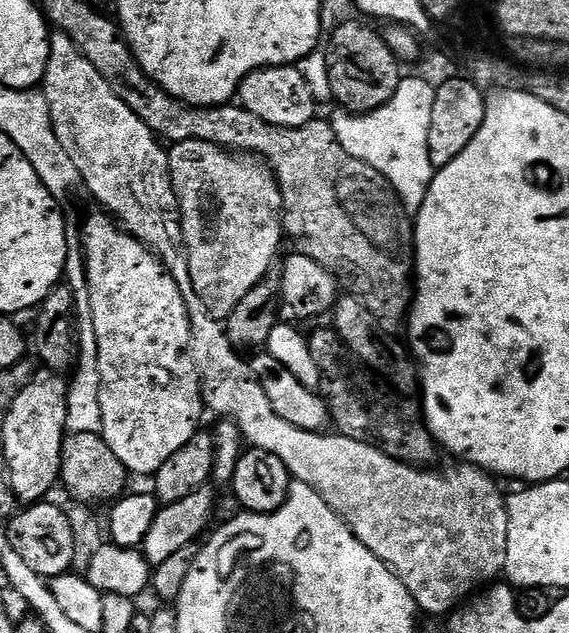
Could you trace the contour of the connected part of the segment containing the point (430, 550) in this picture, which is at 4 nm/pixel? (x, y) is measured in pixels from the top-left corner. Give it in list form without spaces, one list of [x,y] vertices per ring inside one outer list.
[[[55,33],[51,36],[49,65],[45,69],[41,90],[49,101],[49,113],[57,141],[65,145],[65,153],[69,153],[73,165],[77,165],[83,178],[83,187],[91,190],[92,197],[103,206],[100,208],[104,212],[114,216],[131,236],[140,239],[150,251],[154,251],[173,281],[177,281],[189,313],[191,354],[195,357],[199,372],[204,408],[208,412],[216,411],[216,416],[232,419],[241,429],[244,440],[254,450],[281,457],[292,480],[312,487],[347,522],[361,545],[365,545],[365,549],[372,551],[386,567],[391,568],[415,598],[415,606],[420,612],[450,616],[464,600],[498,580],[495,578],[503,575],[505,549],[509,541],[507,500],[504,492],[499,492],[495,484],[498,482],[488,472],[470,465],[451,467],[448,471],[420,469],[397,461],[368,443],[353,441],[338,433],[327,435],[306,431],[297,425],[289,425],[285,417],[277,417],[277,413],[273,413],[273,405],[269,405],[269,397],[265,397],[265,389],[261,389],[261,381],[251,372],[250,362],[239,356],[242,354],[229,341],[226,326],[215,319],[209,309],[205,309],[201,297],[197,297],[193,289],[187,249],[183,246],[179,202],[171,180],[168,148],[149,129],[149,125],[145,125],[145,121],[141,121],[141,117],[137,117],[137,113],[133,113],[133,109],[129,109],[129,105],[125,105],[125,101],[113,93],[109,81],[105,81],[105,77],[93,69],[91,62],[65,34]]]

